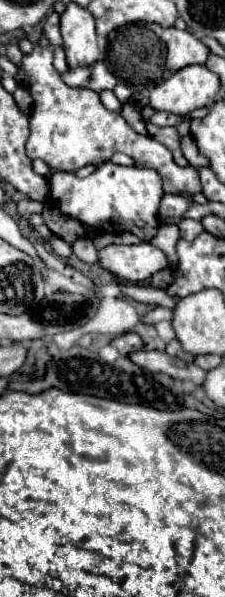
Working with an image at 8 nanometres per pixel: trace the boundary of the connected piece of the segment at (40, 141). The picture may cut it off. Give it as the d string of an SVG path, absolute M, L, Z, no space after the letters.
M35 44L33 52L23 56L21 68L27 74L25 86L33 98L31 136L27 140L29 158L41 158L51 170L75 172L83 166L99 166L115 152L123 152L131 156L137 166L155 168L163 178L165 192L189 196L201 192L201 180L195 166L177 166L167 146L151 136L137 134L117 112L111 112L101 104L97 92L67 86L53 66L53 50L49 46Z

